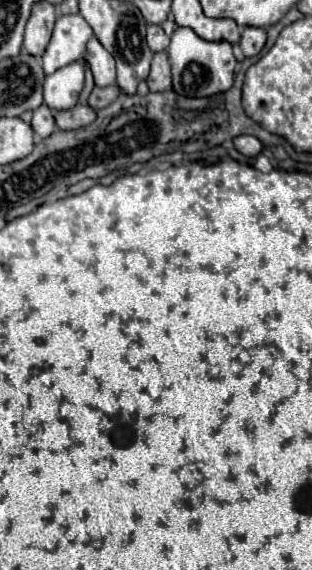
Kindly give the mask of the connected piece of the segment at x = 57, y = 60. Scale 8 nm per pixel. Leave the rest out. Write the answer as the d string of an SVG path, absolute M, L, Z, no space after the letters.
M59 16L51 42L41 56L45 64L45 74L53 74L55 70L69 66L85 56L87 42L93 38L91 26L85 22L83 16Z

